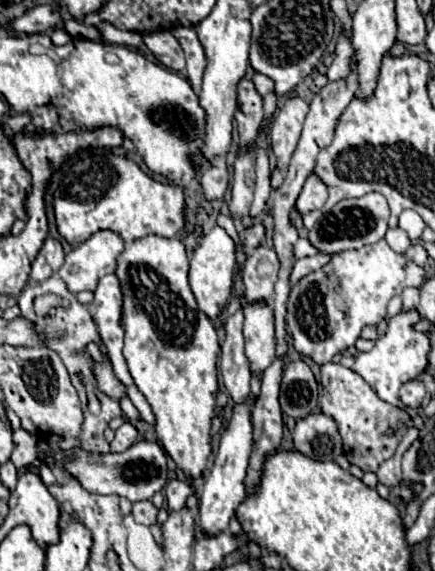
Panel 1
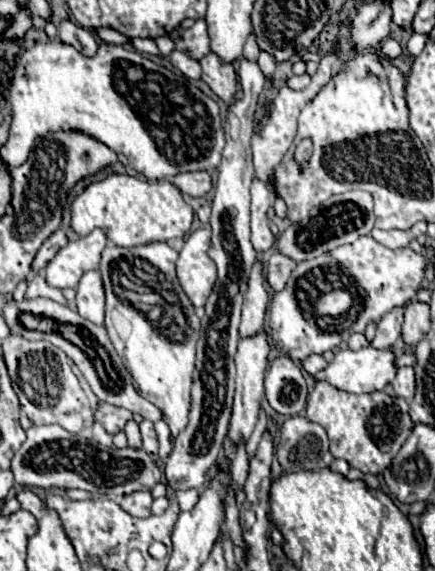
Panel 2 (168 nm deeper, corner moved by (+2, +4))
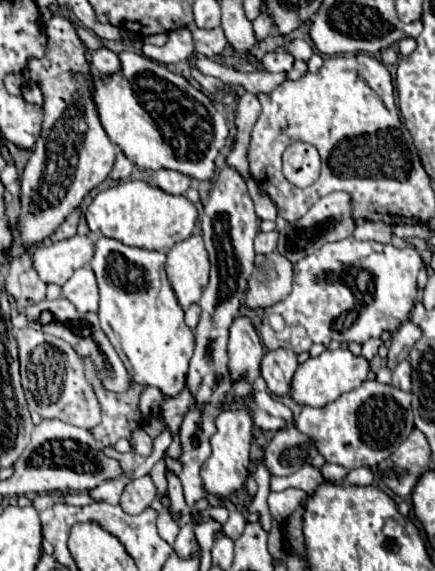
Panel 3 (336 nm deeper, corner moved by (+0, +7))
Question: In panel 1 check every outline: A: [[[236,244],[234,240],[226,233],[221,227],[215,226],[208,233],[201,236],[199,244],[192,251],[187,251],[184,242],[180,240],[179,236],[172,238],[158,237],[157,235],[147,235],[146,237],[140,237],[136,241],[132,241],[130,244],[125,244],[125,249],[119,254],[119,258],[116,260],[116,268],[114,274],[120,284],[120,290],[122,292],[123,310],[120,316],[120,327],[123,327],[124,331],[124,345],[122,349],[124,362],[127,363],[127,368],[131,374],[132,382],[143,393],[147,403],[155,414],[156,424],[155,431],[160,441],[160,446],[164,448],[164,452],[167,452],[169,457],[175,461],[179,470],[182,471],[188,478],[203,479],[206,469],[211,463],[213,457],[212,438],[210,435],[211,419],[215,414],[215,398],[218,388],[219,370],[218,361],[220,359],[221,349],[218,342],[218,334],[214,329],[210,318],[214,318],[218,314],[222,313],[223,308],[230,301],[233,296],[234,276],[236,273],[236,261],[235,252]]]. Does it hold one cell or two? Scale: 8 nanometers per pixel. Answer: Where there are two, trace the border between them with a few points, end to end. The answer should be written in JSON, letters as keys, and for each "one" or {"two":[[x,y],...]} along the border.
{"A":{"two":[[189,251],[188,284],[196,300],[196,305],[210,317]]}}

